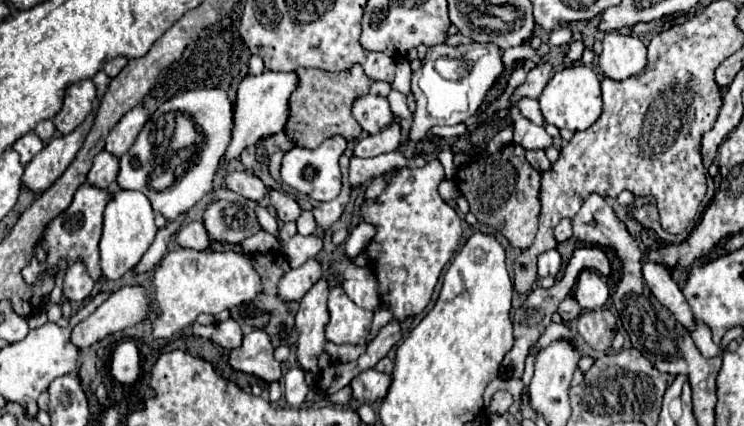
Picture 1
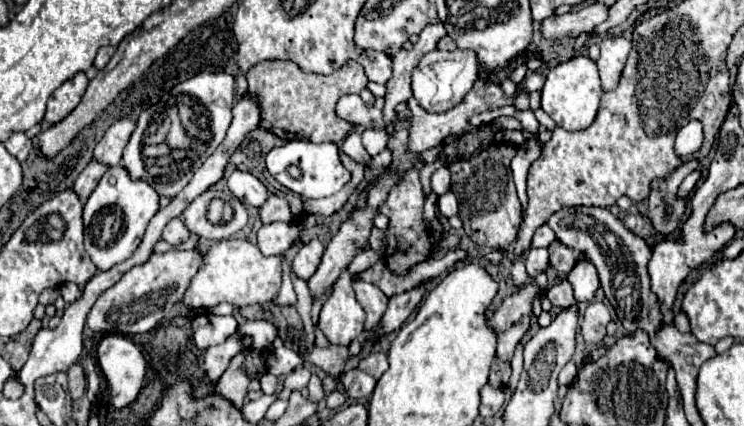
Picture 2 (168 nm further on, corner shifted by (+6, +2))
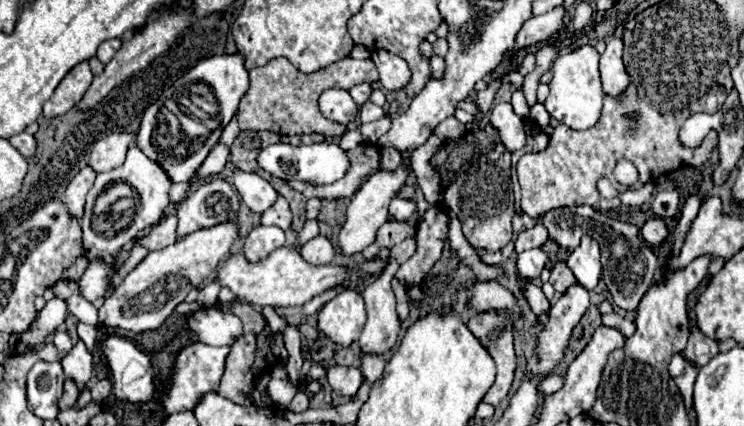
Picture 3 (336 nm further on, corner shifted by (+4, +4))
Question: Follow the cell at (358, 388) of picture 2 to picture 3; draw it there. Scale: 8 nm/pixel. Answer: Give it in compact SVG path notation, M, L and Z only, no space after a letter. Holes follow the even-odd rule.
M330 367L328 369L328 383L340 395L348 395L348 397L356 395L362 381L364 381L364 375L358 367Z

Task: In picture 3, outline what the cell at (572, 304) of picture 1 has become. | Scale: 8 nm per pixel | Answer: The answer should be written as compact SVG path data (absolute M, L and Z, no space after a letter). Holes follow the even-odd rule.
M556 263L554 269L552 269L552 275L550 275L550 283L552 287L556 289L556 293L564 293L568 287L572 287L576 283L576 277L574 273L568 269L566 263Z

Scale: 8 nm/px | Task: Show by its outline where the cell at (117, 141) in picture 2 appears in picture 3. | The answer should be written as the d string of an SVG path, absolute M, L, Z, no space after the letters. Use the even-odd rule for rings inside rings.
M120 131L120 133L110 133L108 137L100 139L94 143L94 149L90 153L90 167L100 173L108 169L116 169L124 163L124 157L128 153L128 147L132 143L132 133Z

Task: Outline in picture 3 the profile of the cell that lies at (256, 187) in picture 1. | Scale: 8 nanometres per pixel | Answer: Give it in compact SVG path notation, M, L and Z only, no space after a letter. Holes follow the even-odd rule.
M234 171L234 185L242 197L242 201L256 213L264 213L278 197L274 187L256 173Z

